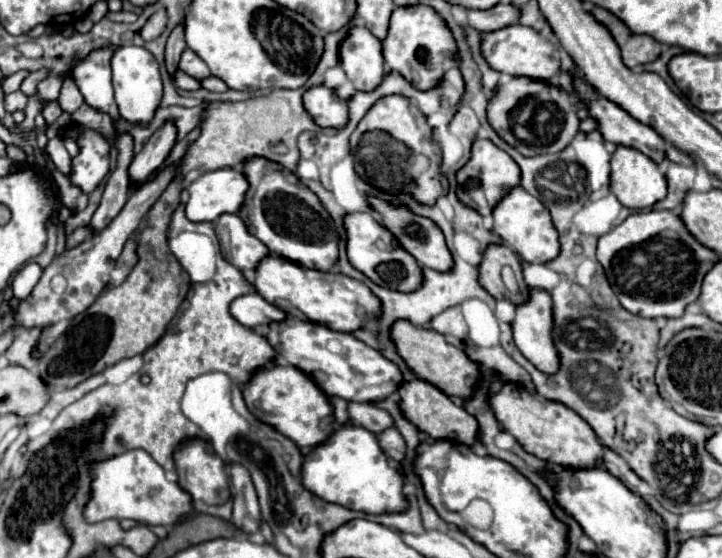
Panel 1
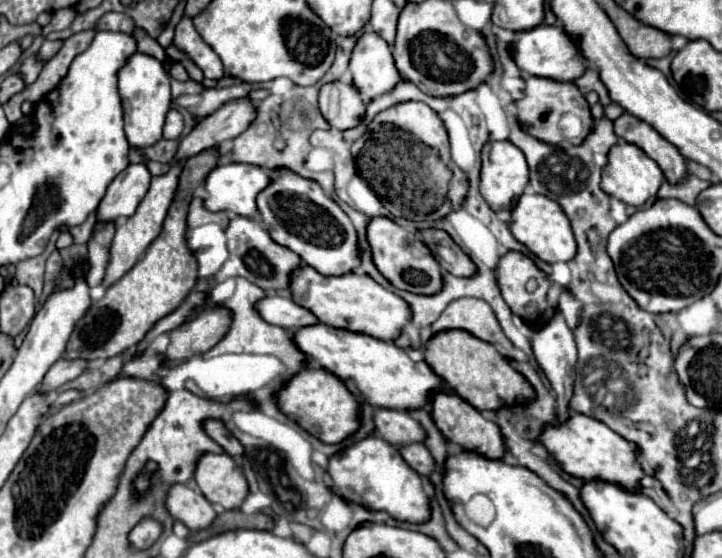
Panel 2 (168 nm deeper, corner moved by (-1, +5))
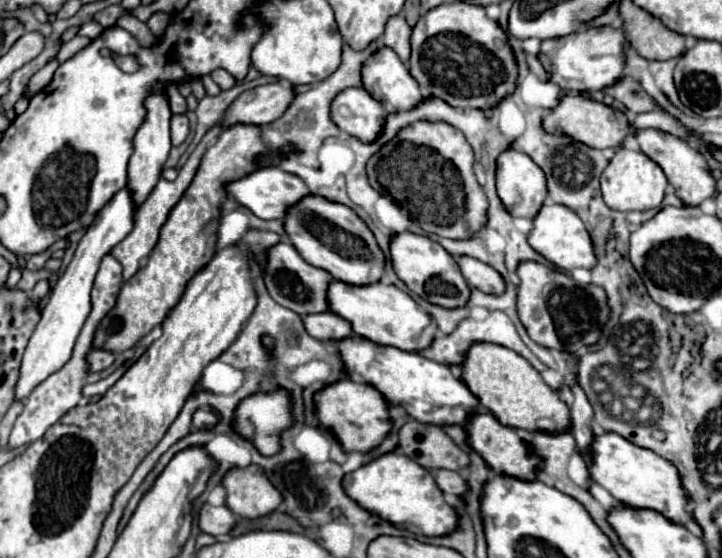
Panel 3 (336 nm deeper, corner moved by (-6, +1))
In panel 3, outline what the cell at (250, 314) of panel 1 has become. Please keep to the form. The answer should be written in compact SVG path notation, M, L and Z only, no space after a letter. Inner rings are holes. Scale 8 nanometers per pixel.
M334 313L304 315L302 321L306 325L306 331L318 341L338 343L338 339L348 339L352 335L350 323L346 323L346 319L342 319L340 315L334 315Z

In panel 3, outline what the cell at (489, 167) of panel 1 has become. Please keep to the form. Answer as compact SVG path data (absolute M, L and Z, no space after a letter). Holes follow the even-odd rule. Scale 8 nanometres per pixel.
M506 149L498 157L498 171L496 171L496 187L498 187L498 197L502 199L504 207L514 215L514 217L530 217L538 215L540 207L544 205L548 191L546 191L546 175L544 171L526 155L520 151Z

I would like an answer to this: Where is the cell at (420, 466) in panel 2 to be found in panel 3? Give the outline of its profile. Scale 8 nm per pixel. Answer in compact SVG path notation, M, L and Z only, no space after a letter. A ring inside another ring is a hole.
M436 469L432 471L438 487L444 491L444 493L450 493L450 495L456 495L456 497L462 497L468 493L468 483L464 481L464 477L456 471L446 471L446 469Z

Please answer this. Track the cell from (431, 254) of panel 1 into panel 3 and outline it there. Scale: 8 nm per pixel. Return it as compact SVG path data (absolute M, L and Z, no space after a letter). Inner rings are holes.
M458 257L458 265L470 287L476 287L488 295L502 295L506 289L502 275L494 267L472 257Z

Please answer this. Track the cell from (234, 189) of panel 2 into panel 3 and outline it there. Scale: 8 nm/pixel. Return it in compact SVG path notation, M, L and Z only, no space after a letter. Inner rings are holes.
M278 167L258 169L254 173L246 175L244 179L238 179L238 181L230 183L226 187L226 191L228 191L228 195L232 199L236 199L240 205L250 209L260 219L280 219L280 217L286 215L288 207L292 207L294 203L298 203L300 199L304 199L306 195L312 193L300 177L296 177L292 173L286 173L286 171L278 169Z

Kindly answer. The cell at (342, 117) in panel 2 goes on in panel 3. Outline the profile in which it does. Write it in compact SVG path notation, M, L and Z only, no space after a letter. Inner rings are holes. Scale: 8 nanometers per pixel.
M360 87L344 89L332 101L332 121L348 135L364 143L376 141L386 123L388 111Z

